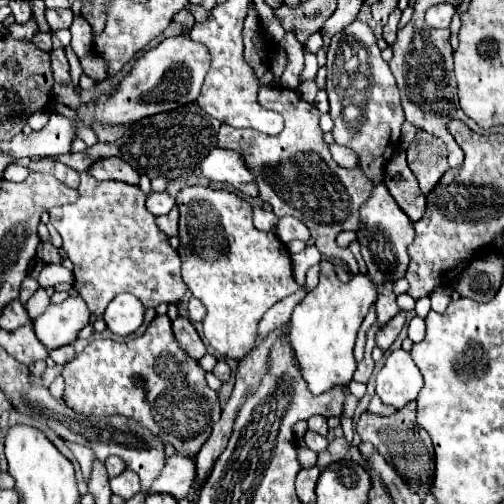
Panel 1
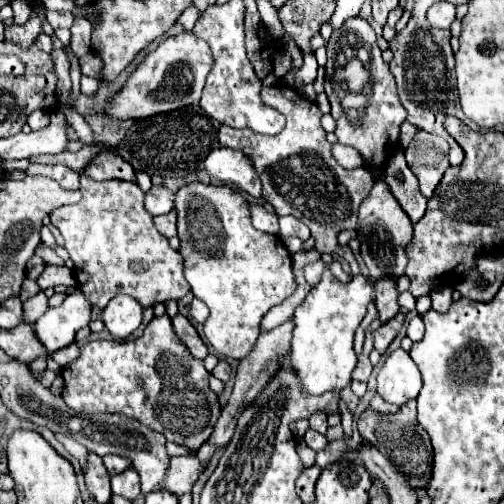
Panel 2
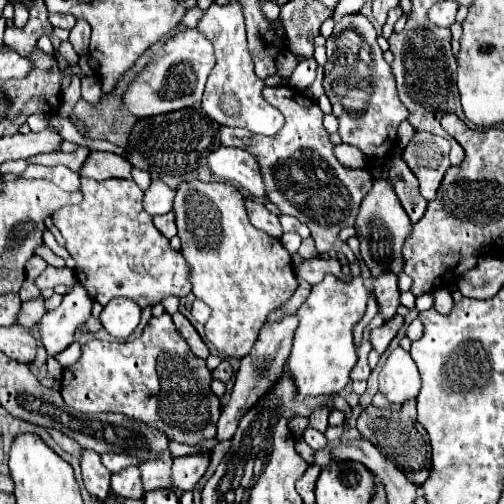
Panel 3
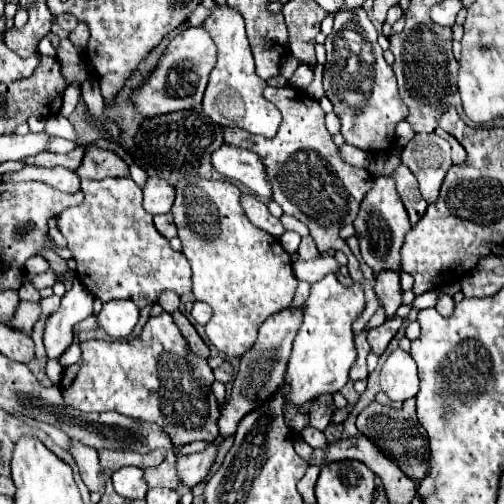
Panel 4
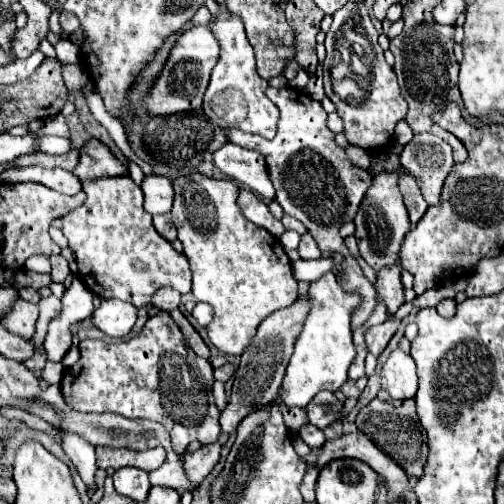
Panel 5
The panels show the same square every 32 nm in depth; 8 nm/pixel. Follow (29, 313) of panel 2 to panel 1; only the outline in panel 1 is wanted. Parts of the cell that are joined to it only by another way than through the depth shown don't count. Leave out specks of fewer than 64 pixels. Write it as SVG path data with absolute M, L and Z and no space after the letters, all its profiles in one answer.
M40 288L40 290L24 304L24 308L26 308L26 312L28 312L28 318L30 318L30 320L36 320L36 318L48 308L48 304L50 304L50 298L48 298L46 290Z

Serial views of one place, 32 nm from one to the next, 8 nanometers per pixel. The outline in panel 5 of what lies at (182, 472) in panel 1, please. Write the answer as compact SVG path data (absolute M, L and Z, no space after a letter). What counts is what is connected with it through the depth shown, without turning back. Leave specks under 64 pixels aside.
M206 444L194 452L188 452L184 460L184 468L188 468L188 476L196 480L198 484L212 472L212 468L220 460L220 444Z

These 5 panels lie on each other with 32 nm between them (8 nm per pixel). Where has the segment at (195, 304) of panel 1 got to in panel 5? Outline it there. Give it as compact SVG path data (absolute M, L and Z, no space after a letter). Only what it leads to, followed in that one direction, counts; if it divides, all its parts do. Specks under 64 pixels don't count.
M198 302L196 308L194 308L194 312L192 312L192 316L198 320L200 326L208 326L212 322L212 318L214 318L214 310L210 308L210 304Z

